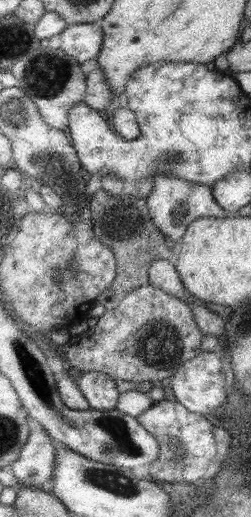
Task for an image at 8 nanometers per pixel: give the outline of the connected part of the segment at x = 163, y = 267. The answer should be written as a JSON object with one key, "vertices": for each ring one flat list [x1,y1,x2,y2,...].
{"vertices":[[158,259,151,262,147,270,147,279,152,286,170,293,172,296,180,295,182,298,189,298,195,301,192,295,188,295,181,283,179,274,174,268,174,263,170,259]]}

